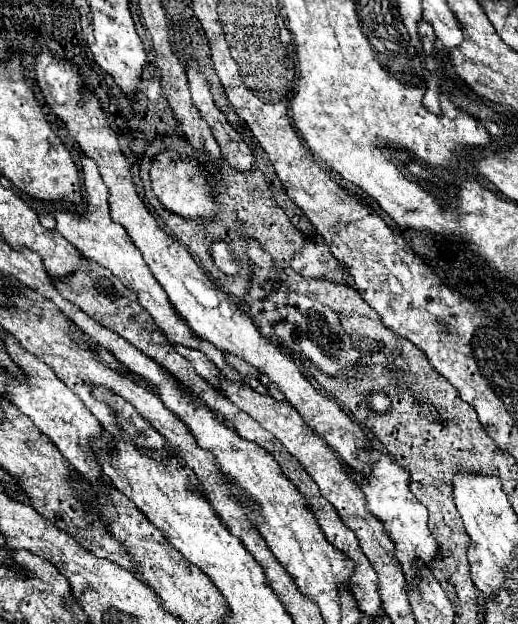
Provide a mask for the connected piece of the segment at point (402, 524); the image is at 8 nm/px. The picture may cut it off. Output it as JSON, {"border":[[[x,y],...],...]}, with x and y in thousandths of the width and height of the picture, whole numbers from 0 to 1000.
{"border":[[[720,721],[716,728],[697,728],[697,737],[720,740],[716,769],[708,769],[693,756],[681,756],[689,776],[705,788],[708,814],[720,827],[728,827],[743,840],[743,849],[751,853],[755,865],[763,869],[763,878],[766,878],[763,891],[778,907],[778,920],[782,920],[786,933],[793,939],[805,939],[805,913],[797,904],[805,897],[813,897],[820,907],[828,907],[832,901],[847,897],[847,891],[851,891],[847,872],[840,869],[840,862],[824,843],[824,814],[790,785],[790,756],[782,756],[770,744],[763,744],[747,728]]]}

